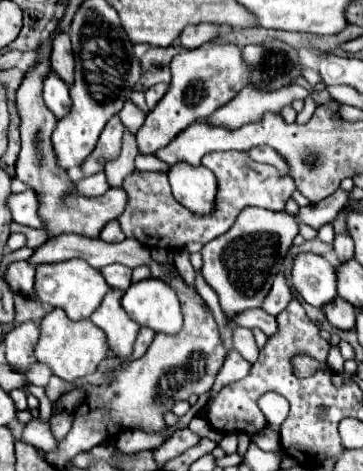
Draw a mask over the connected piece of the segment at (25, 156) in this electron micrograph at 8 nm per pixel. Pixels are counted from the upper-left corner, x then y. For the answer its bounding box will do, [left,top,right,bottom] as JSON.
[17,30,127,236]

